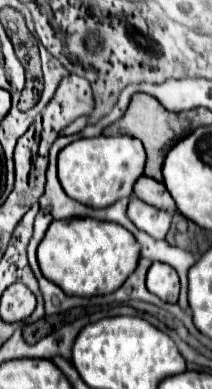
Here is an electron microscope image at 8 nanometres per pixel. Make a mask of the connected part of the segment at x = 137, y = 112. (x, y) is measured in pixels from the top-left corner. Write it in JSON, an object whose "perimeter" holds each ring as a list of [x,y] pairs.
{"perimeter":[[[135,94],[131,98],[131,104],[125,112],[125,116],[117,122],[117,128],[121,134],[127,134],[127,136],[133,136],[133,138],[139,138],[147,150],[147,166],[145,166],[145,174],[153,180],[163,180],[163,174],[161,174],[161,166],[163,166],[163,160],[167,156],[167,152],[183,138],[191,132],[191,122],[189,118],[181,112],[181,114],[175,114],[175,112],[169,112],[161,106],[159,100],[155,100],[153,96],[149,94]]]}

